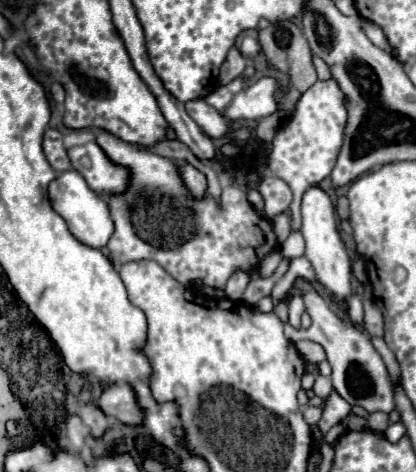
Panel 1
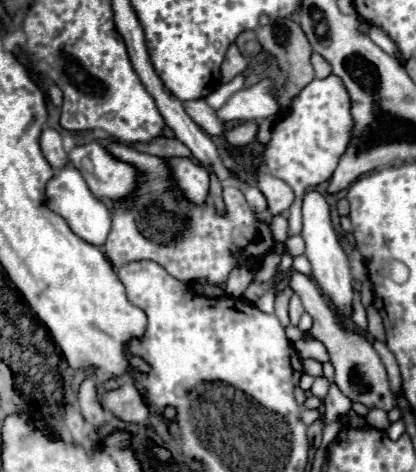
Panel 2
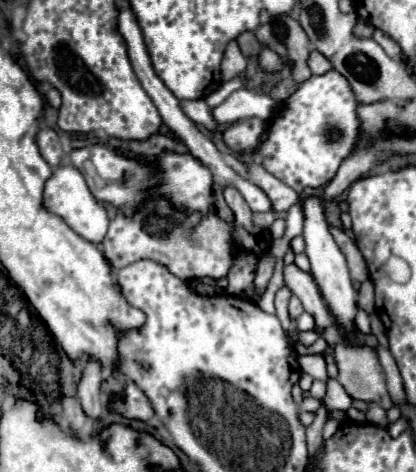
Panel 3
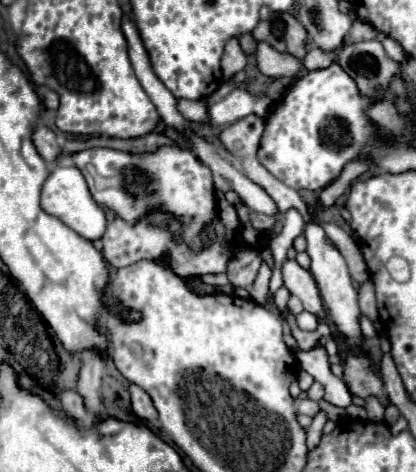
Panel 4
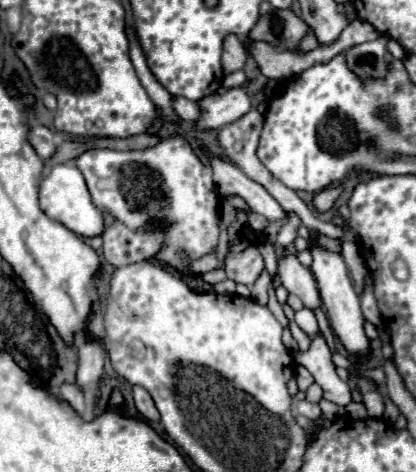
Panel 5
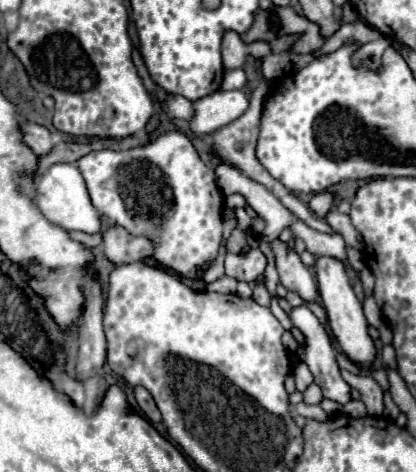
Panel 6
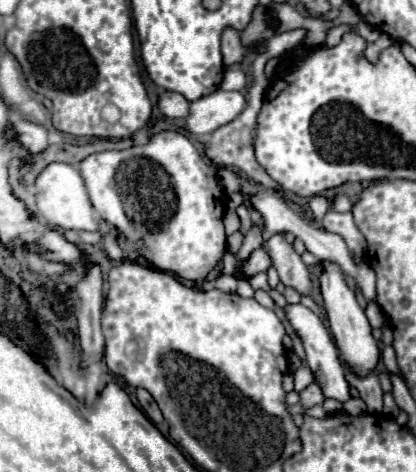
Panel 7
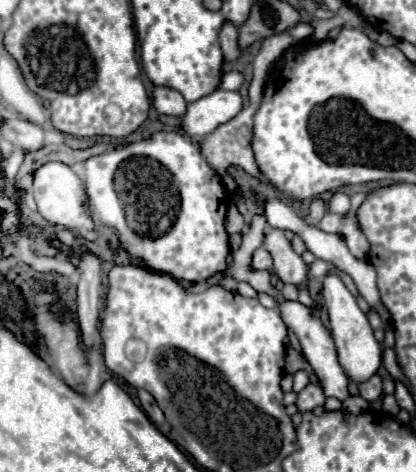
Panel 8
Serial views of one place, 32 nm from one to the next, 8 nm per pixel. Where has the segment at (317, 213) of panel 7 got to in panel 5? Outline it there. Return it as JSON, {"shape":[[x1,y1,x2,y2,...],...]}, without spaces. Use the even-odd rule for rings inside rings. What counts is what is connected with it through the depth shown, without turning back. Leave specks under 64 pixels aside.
{"shape":[[338,184,338,186,330,186,330,188,322,190,322,192,318,192,316,198,314,198,314,208,316,208,318,212,330,210,330,208,334,206,334,200,342,194,342,190,344,190,342,184]]}

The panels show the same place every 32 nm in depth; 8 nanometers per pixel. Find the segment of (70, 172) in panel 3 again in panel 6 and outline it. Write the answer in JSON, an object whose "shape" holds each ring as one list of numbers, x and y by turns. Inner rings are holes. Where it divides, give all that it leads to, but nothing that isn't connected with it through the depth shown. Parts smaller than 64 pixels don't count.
{"shape":[[54,164,44,176,36,180,36,202,40,212,54,224,66,230,78,230,86,234,96,234,102,228,102,218,90,202,86,182,74,164]]}

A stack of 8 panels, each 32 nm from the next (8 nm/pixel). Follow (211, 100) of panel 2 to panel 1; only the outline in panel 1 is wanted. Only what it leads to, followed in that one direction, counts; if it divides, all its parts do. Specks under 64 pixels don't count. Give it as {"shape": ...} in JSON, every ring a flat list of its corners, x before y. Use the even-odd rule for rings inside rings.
{"shape":[[236,78,234,82,230,82,228,86,220,86,216,88,212,94,206,96,206,102,210,106,216,106,218,110,224,110,228,108,228,104,232,102,232,98,242,90,242,78]]}

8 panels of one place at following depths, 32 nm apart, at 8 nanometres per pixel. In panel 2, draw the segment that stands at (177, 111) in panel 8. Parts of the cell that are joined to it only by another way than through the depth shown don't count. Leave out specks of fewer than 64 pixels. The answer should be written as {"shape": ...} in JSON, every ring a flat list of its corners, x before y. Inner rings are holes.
{"shape":[[202,98,184,102,184,110,188,116,210,136,222,136,224,134,224,122,216,116,216,110,210,108]]}

